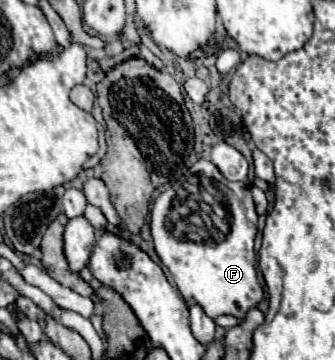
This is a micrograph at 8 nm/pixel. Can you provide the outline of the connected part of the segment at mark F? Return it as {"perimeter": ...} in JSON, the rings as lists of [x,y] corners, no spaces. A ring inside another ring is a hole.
{"perimeter":[[[198,160],[190,170],[194,174],[204,174],[206,178],[212,178],[214,182],[218,182],[218,186],[226,190],[228,202],[224,198],[224,192],[214,184],[210,210],[204,210],[204,222],[198,222],[200,230],[184,230],[182,236],[176,238],[174,234],[170,234],[170,230],[166,230],[165,224],[166,212],[171,208],[174,200],[174,188],[162,192],[150,211],[150,230],[156,254],[160,256],[162,264],[170,270],[188,306],[200,304],[210,318],[230,314],[238,320],[244,320],[246,312],[258,306],[258,302],[264,298],[264,290],[256,278],[254,236],[258,232],[258,214],[254,210],[250,186],[246,184],[246,188],[240,188],[240,192],[234,192],[234,188],[230,188],[230,182],[220,176],[220,172],[212,166],[210,160]],[[226,206],[230,206],[230,218],[228,218]],[[186,238],[192,242],[186,242]],[[206,242],[208,244],[214,242],[214,246],[206,246]]]}

